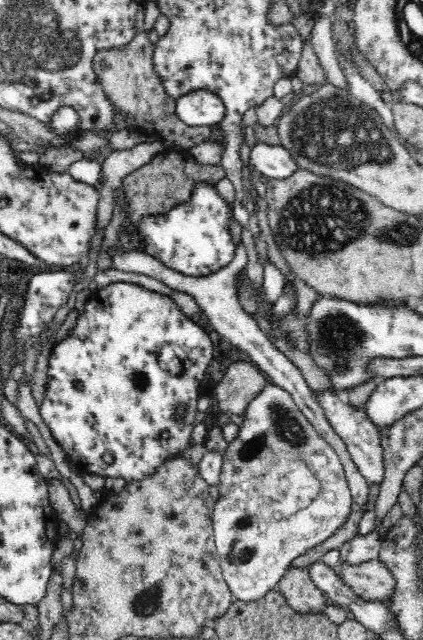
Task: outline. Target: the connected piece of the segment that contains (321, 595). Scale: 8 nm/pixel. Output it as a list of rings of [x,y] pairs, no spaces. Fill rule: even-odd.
[[[288,566],[275,590],[298,613],[321,613],[328,606],[324,591],[313,584],[306,568]]]

